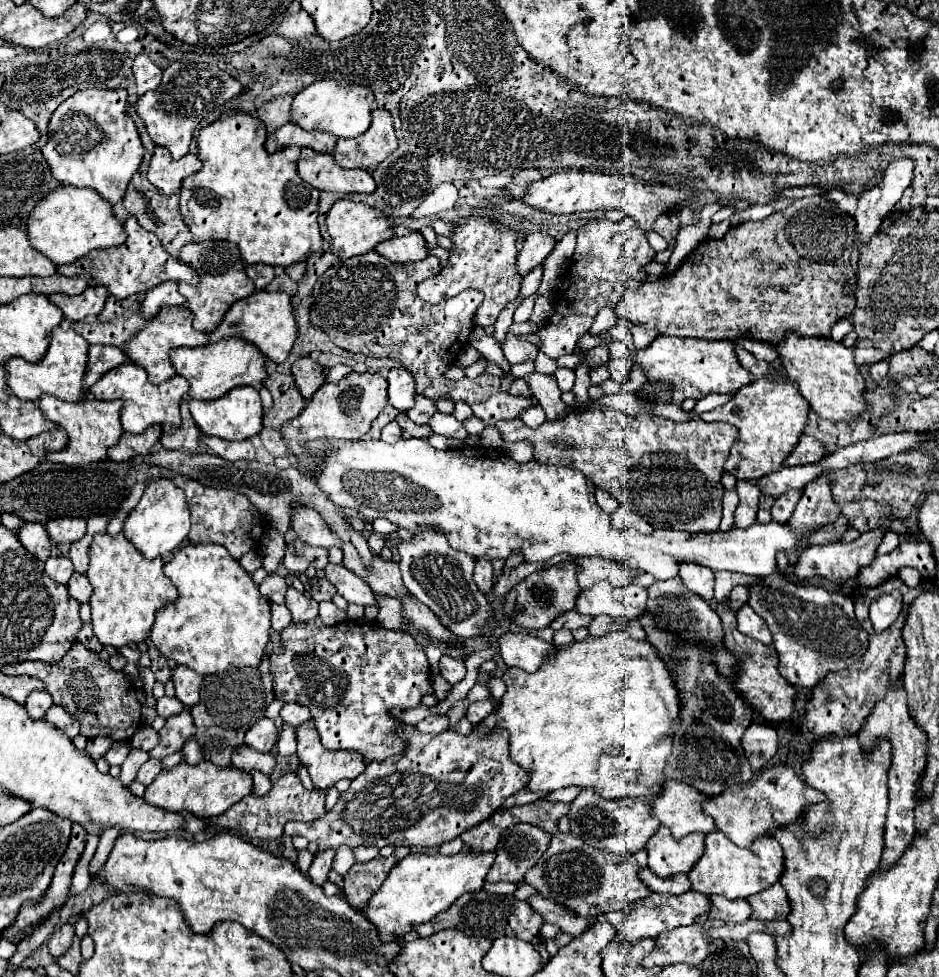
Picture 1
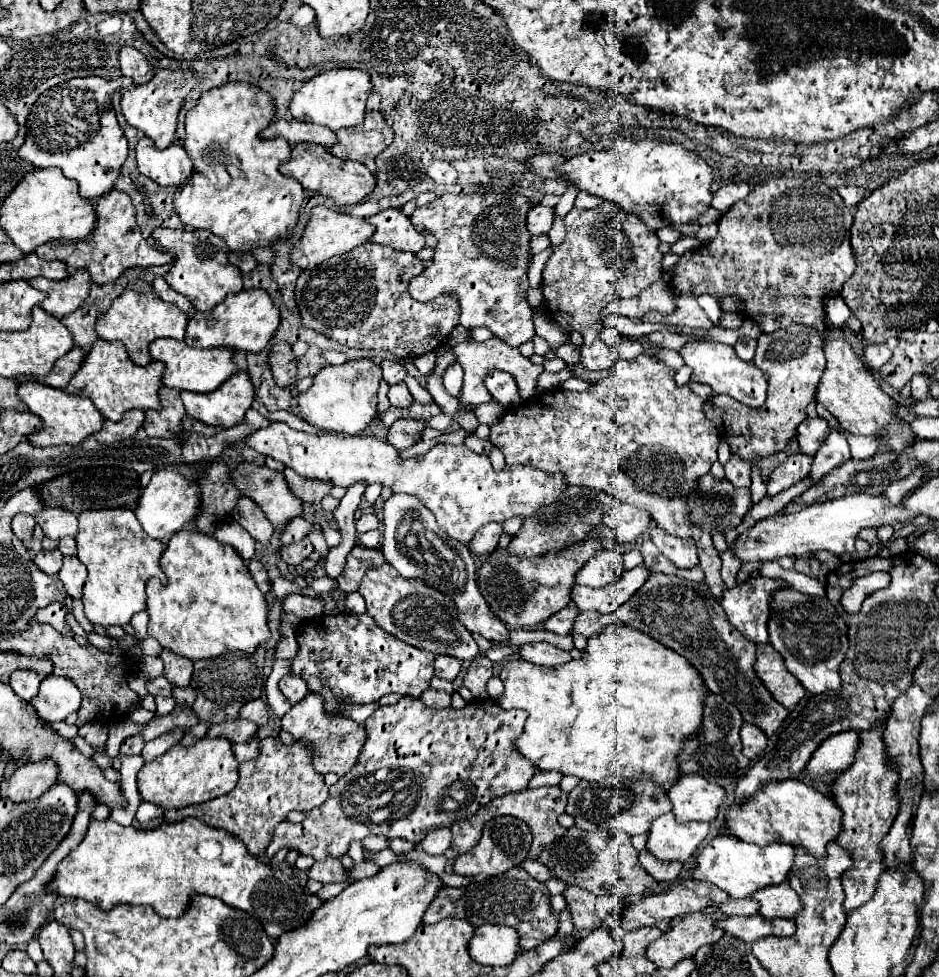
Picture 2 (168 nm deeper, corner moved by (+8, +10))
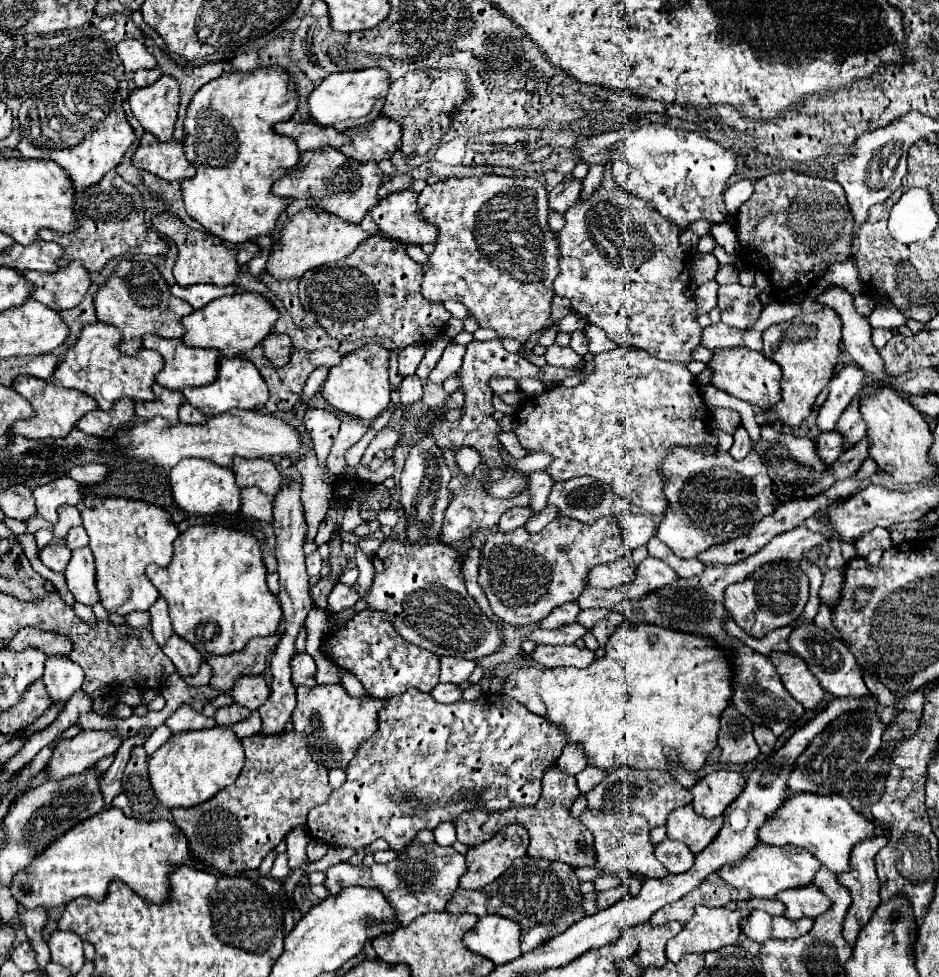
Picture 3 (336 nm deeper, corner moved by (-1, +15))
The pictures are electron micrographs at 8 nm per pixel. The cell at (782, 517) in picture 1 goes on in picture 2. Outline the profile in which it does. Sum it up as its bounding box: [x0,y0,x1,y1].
[768,453,812,495]

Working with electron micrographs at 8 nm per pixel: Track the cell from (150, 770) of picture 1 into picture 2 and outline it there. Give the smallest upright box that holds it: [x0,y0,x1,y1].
[142,727,186,761]

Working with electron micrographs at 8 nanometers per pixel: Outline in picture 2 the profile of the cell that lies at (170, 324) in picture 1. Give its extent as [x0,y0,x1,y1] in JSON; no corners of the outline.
[96,279,188,365]

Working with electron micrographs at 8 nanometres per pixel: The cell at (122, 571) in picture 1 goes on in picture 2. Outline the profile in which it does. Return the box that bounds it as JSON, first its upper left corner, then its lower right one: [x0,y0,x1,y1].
[78,509,164,627]

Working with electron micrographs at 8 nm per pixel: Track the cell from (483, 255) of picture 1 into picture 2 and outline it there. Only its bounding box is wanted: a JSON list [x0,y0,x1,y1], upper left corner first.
[408,193,534,347]

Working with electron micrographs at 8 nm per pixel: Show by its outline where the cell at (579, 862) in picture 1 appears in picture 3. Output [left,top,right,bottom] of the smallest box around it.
[581,810,667,878]

